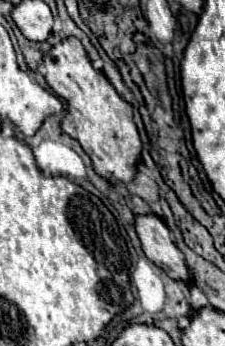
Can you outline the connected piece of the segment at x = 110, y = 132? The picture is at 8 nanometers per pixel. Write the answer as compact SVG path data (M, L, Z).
M67 38L53 46L43 56L41 72L53 92L67 102L67 116L61 128L89 154L95 172L115 184L129 184L137 174L143 142L133 120L133 106L123 100L111 82L93 68L83 44L77 38Z

